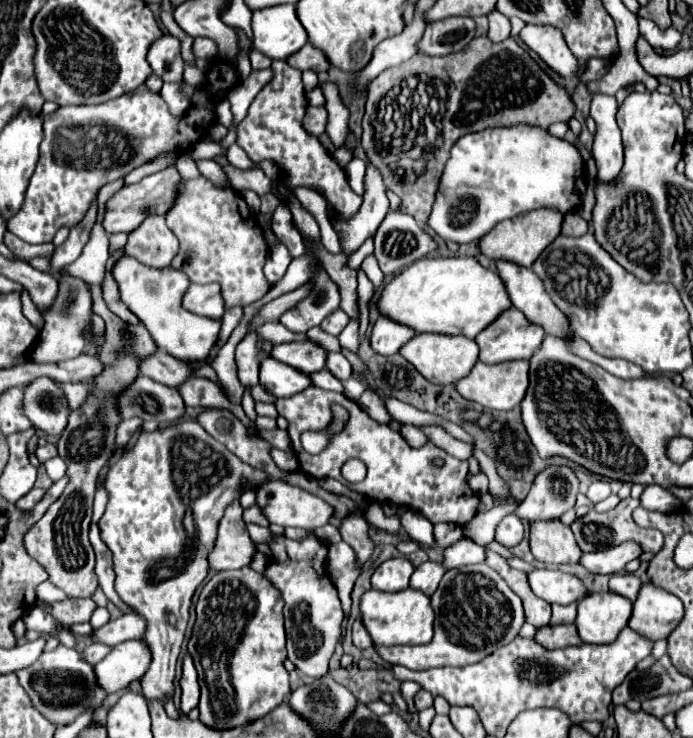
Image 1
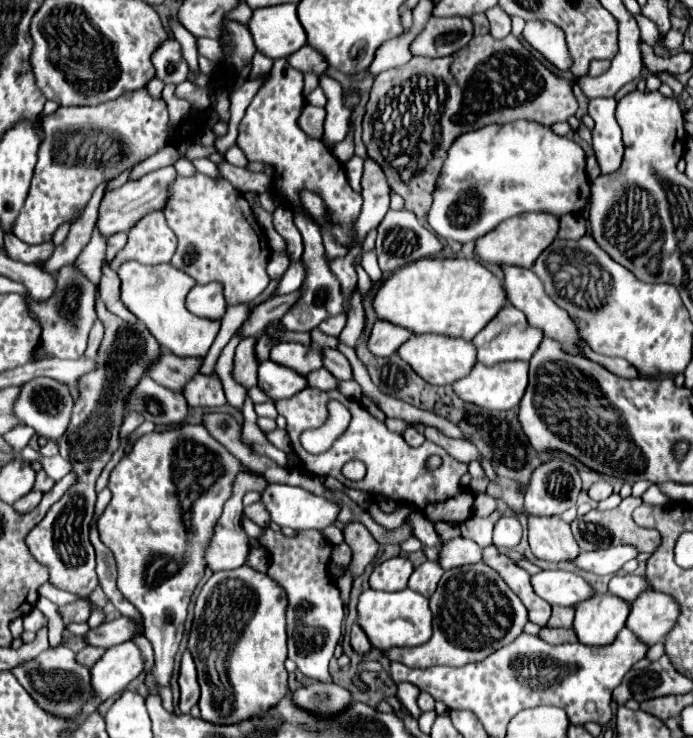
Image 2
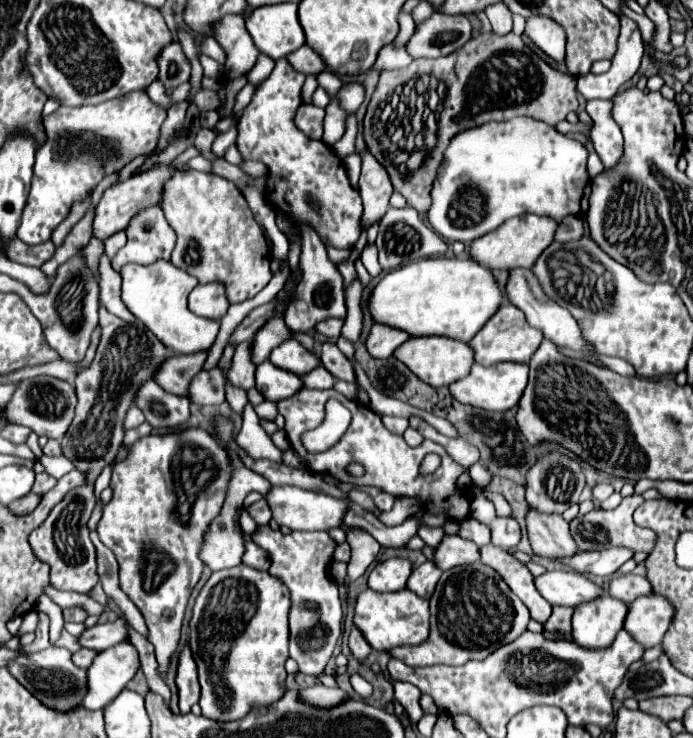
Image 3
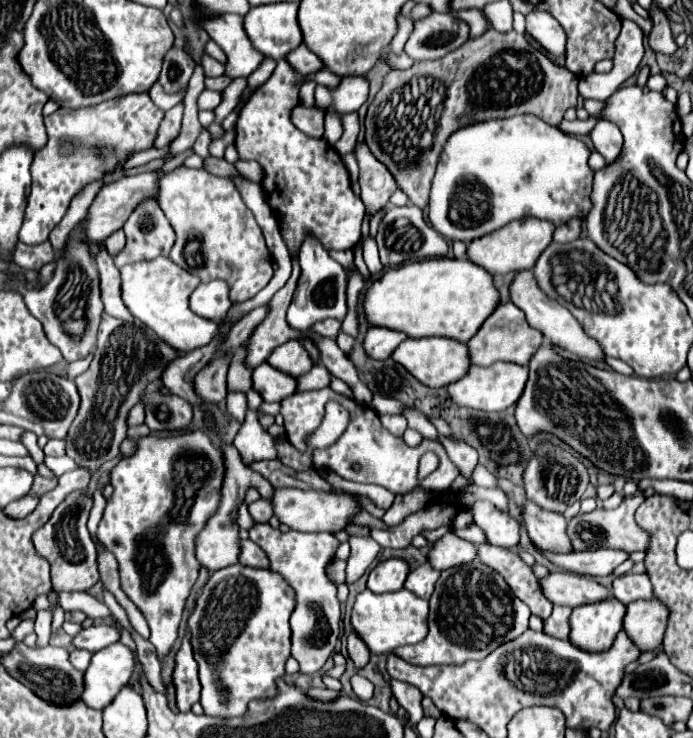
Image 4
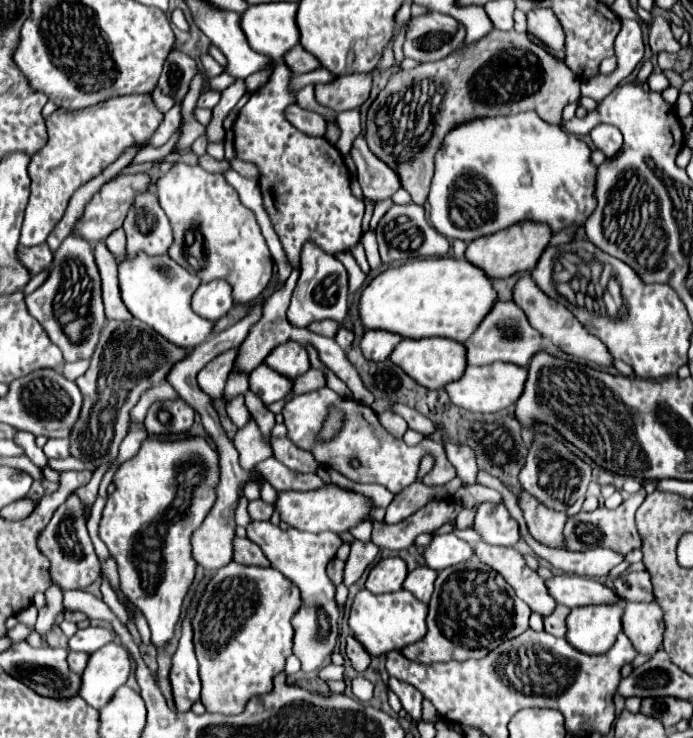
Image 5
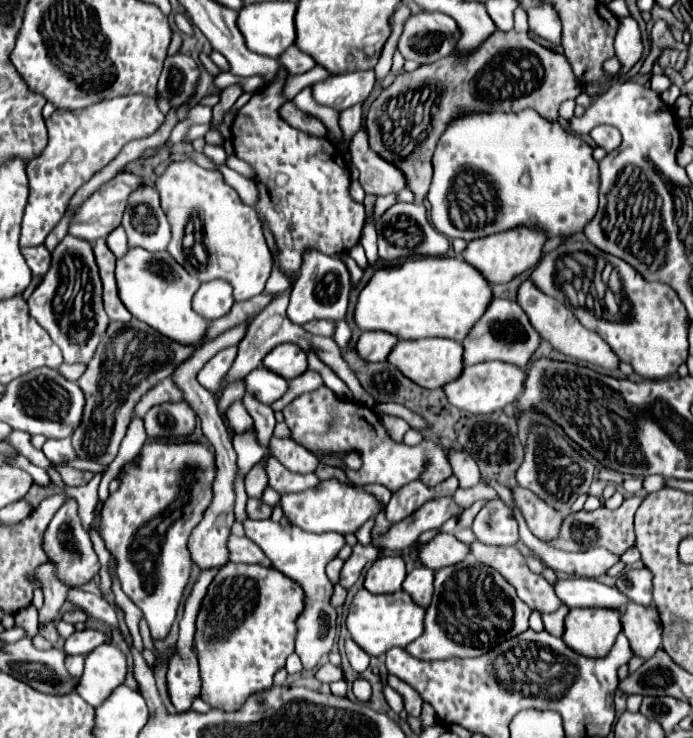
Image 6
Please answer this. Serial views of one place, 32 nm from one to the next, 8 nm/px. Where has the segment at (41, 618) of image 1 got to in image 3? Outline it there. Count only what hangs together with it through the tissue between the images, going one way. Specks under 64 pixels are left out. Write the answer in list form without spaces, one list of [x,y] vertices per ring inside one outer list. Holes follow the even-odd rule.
[[[34,608],[32,612],[28,612],[28,614],[24,616],[24,622],[22,622],[22,628],[20,628],[20,636],[22,636],[24,632],[36,630],[36,626],[38,626],[38,610]]]

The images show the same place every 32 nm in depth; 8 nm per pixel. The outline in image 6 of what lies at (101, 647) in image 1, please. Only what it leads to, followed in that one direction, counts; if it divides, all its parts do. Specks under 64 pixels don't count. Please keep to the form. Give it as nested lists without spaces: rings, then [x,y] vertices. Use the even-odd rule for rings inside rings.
[[[74,654],[74,656],[68,656],[66,658],[66,668],[68,672],[72,672],[72,676],[80,678],[82,676],[82,670],[84,670],[84,654]]]

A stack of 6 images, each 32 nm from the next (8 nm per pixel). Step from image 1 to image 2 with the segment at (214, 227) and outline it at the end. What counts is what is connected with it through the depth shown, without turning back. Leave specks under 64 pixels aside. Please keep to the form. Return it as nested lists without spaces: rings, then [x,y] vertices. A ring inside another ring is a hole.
[[[204,174],[192,178],[178,176],[170,186],[170,200],[164,216],[178,236],[178,250],[172,258],[172,266],[192,276],[196,284],[220,282],[228,306],[252,302],[266,290],[270,284],[266,274],[270,256],[268,240],[250,204],[228,180],[212,180]],[[190,252],[194,256],[186,262]]]

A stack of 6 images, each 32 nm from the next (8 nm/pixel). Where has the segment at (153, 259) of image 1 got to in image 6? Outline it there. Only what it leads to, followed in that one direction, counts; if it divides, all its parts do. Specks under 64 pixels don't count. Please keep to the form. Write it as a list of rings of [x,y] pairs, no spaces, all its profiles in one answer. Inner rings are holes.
[[[142,186],[128,200],[122,226],[128,234],[128,248],[144,248],[148,252],[162,252],[170,244],[170,224],[160,208],[156,188]]]

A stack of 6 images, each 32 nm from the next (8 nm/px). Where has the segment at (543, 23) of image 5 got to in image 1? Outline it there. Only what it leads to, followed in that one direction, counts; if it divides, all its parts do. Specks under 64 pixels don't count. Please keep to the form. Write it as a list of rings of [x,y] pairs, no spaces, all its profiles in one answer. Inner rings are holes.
[[[530,24],[520,30],[518,38],[530,50],[534,50],[546,62],[548,68],[552,68],[562,78],[576,78],[578,76],[580,64],[572,56],[572,52],[568,50],[568,46],[564,44],[564,38],[560,36],[560,32],[556,32],[556,28]]]

